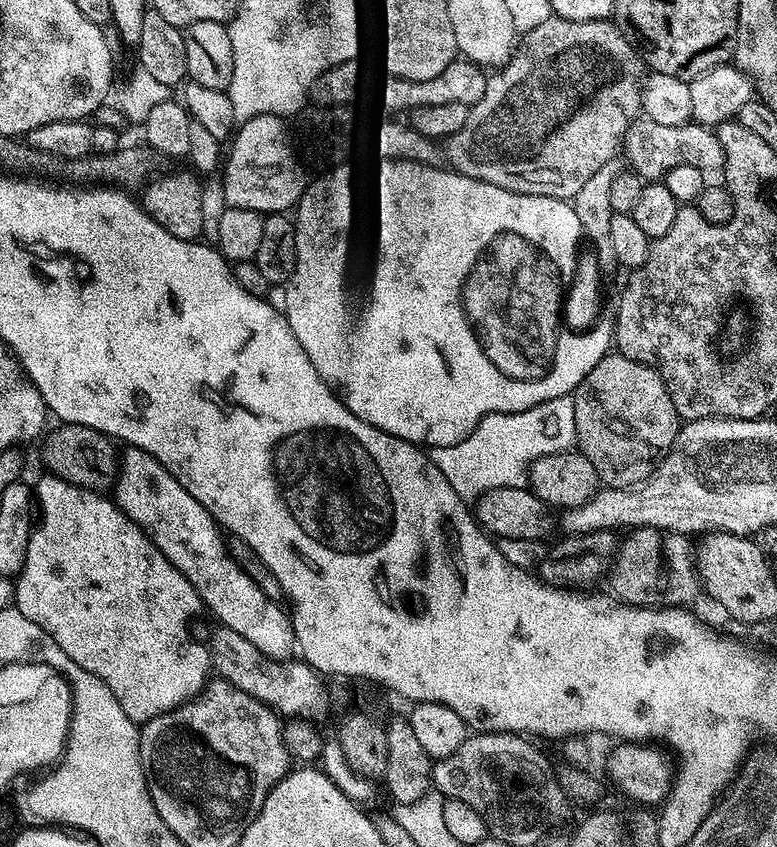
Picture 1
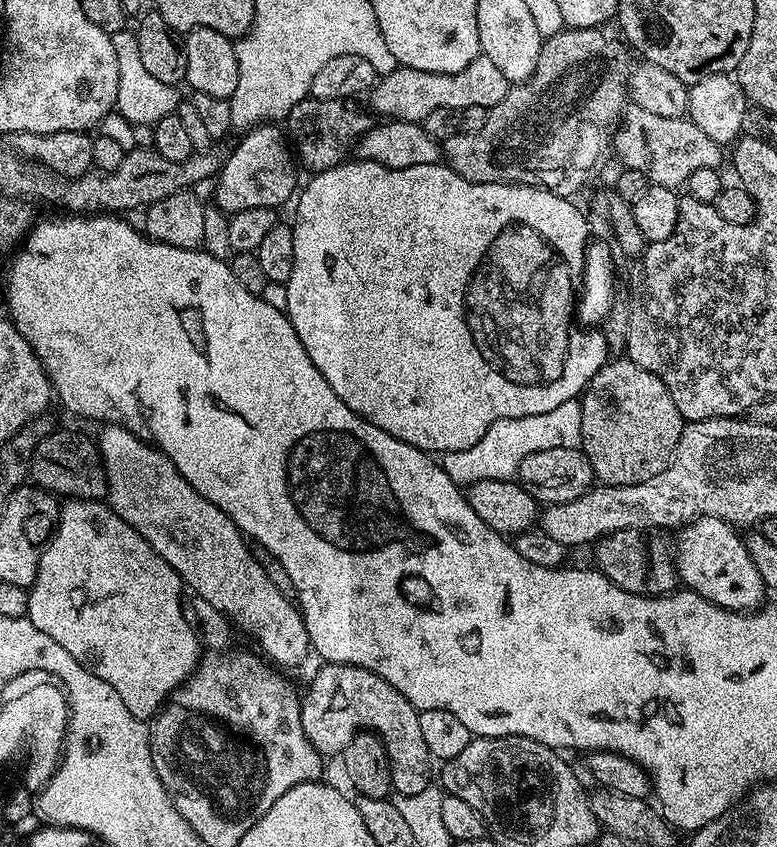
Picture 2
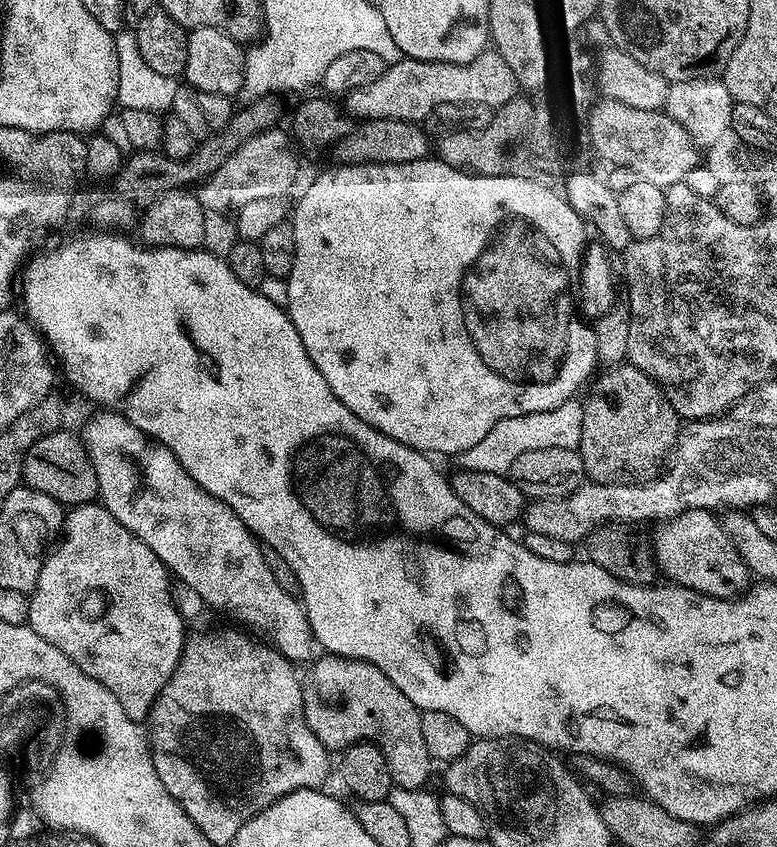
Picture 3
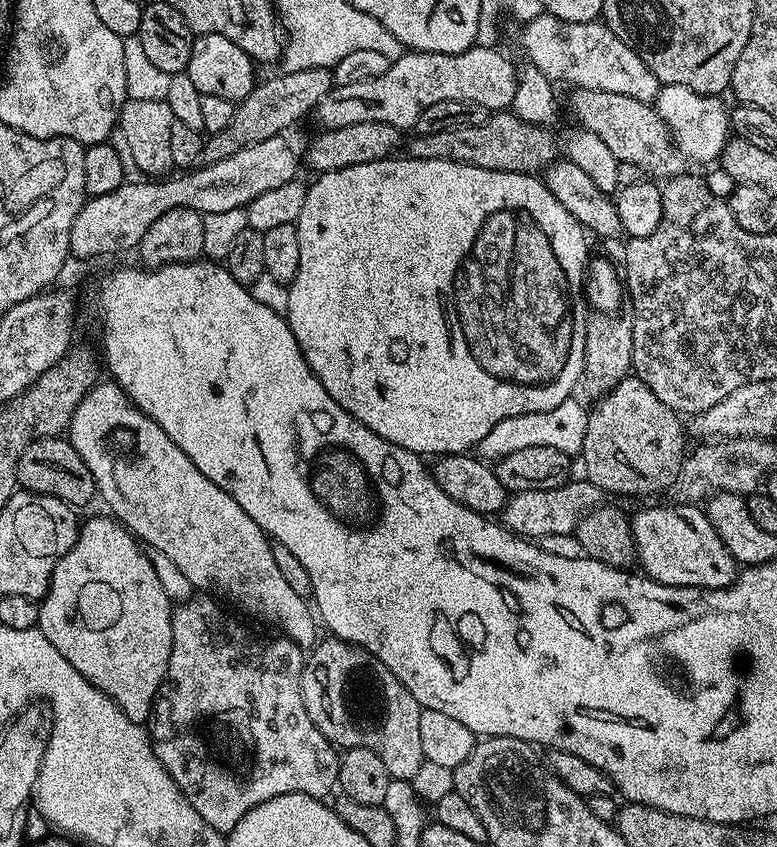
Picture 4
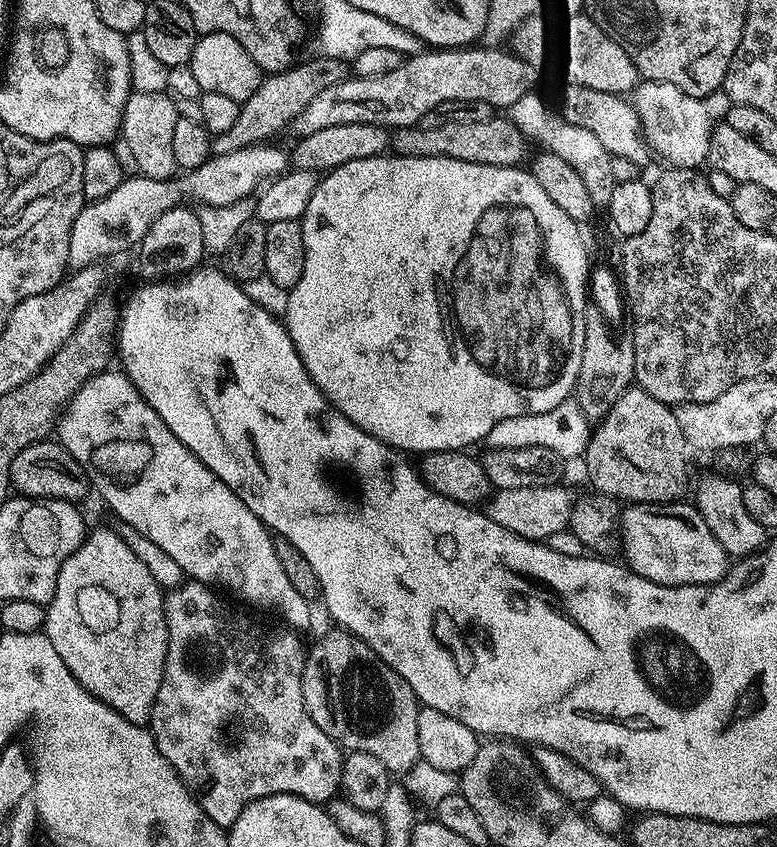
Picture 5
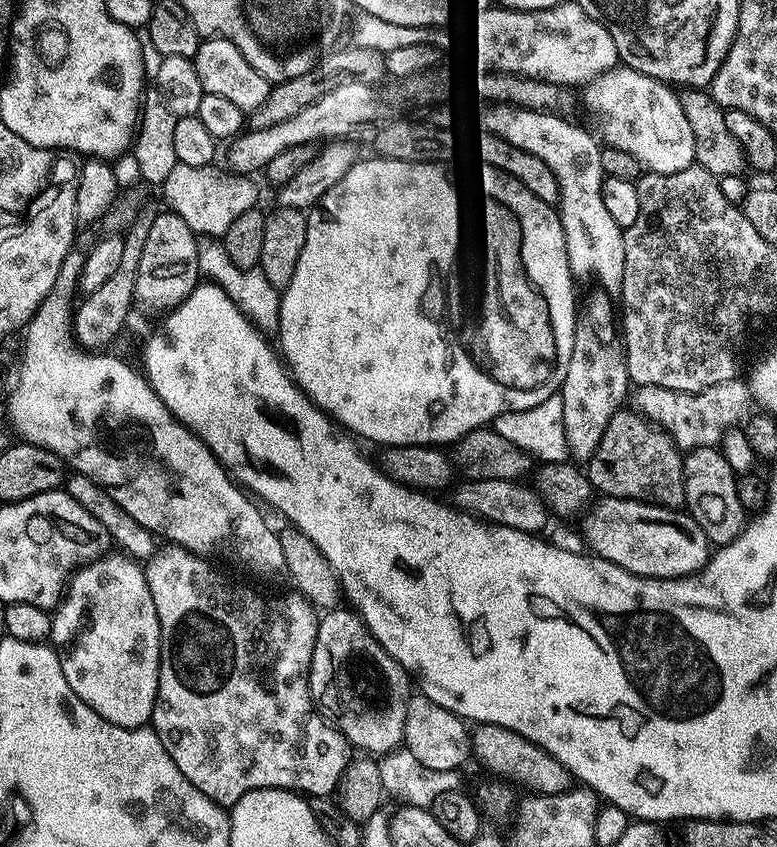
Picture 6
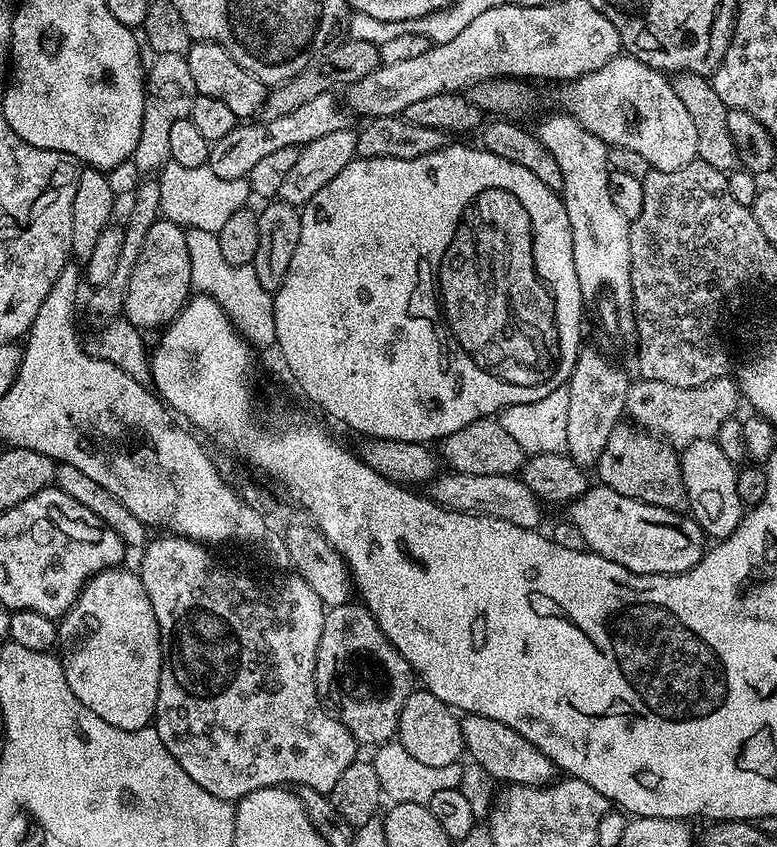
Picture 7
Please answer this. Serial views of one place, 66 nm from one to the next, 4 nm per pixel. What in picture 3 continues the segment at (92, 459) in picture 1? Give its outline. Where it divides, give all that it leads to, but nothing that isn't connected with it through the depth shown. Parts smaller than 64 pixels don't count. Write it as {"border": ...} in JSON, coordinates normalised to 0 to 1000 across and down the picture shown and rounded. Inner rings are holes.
{"border":[[[86,508],[66,510],[39,527],[31,537],[28,567],[35,575],[49,579],[84,597],[117,595],[129,583],[126,560],[121,555],[121,545],[116,545],[116,536],[108,529],[107,518],[99,511],[97,515]]]}

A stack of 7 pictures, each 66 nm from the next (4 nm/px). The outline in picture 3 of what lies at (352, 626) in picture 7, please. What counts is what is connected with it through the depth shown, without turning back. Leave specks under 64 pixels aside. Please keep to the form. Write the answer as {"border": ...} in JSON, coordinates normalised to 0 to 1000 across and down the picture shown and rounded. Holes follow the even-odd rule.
{"border":[[[417,772],[395,793],[389,808],[394,852],[417,883],[441,885],[452,878],[481,878],[492,885],[497,904],[502,904],[508,929],[544,930],[552,924],[551,915],[556,911],[559,898],[543,872],[543,842],[533,834],[533,829],[528,829],[528,824],[523,824],[523,819],[517,819],[517,815],[512,815],[512,810],[507,810],[507,805],[502,805],[502,800],[497,800],[497,796],[492,796],[492,791],[486,791],[486,786],[470,779],[457,779],[453,774]]]}

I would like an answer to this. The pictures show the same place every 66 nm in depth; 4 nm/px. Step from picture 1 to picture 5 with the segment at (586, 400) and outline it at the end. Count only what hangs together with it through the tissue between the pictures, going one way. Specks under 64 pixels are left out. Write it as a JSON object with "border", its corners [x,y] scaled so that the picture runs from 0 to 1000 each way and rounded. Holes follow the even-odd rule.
{"border":[[[822,456],[803,463],[785,479],[785,484],[761,506],[757,529],[749,547],[757,551],[757,567],[768,582],[788,586],[794,593],[808,595],[867,595],[882,589],[880,580],[887,580],[885,537],[888,530],[878,505],[873,503],[869,485],[847,470],[831,465]]]}

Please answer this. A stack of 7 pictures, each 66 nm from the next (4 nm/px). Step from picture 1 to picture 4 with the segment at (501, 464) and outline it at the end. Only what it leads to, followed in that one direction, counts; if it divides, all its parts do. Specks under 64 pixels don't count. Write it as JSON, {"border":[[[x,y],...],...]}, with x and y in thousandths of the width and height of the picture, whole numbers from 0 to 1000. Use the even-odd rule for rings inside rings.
{"border":[[[732,470],[723,473],[701,486],[683,486],[682,489],[667,489],[662,494],[646,494],[620,517],[615,527],[615,534],[624,544],[637,545],[645,543],[651,536],[662,536],[662,531],[677,531],[677,527],[713,527],[713,531],[723,531],[732,536],[745,535],[752,527],[754,517],[754,503],[757,502],[755,481],[741,473],[741,470]]]}

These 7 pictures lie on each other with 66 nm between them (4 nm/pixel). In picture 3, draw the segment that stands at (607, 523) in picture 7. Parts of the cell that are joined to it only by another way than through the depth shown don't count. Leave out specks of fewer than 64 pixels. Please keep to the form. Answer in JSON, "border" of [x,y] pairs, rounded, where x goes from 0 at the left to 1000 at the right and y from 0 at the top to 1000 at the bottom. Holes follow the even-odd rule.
{"border":[[[889,600],[851,617],[844,628],[844,666],[866,691],[936,708],[964,693],[965,677],[933,630],[931,617],[916,609],[910,600]]]}

